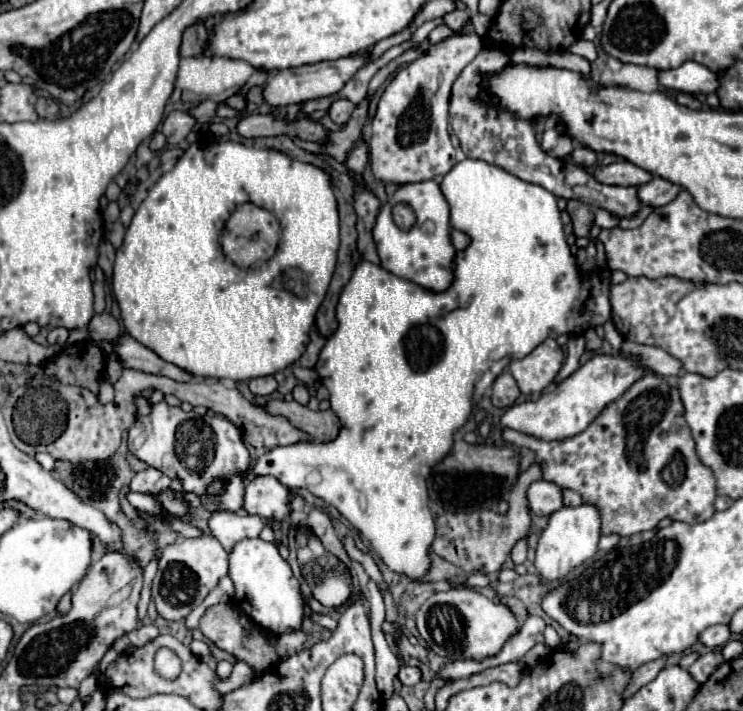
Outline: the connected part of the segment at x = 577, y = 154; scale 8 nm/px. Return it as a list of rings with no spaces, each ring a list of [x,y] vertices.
[[[576,147],[572,151],[572,159],[574,159],[576,165],[588,169],[588,167],[592,167],[596,163],[596,153],[590,151],[590,149],[586,149],[586,147]]]

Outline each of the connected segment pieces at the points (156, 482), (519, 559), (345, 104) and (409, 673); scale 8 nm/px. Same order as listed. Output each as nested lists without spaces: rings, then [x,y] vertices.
[[[154,467],[138,471],[134,475],[134,479],[130,481],[130,489],[144,493],[144,495],[156,495],[162,489],[168,489],[168,487],[170,487],[170,477],[162,475],[162,471],[154,469]]]
[[[520,539],[511,551],[511,559],[515,565],[524,563],[527,559],[528,545],[525,539]]]
[[[336,101],[330,107],[330,119],[336,125],[346,125],[350,115],[352,115],[352,109],[354,109],[354,103],[350,103],[350,101]]]
[[[400,659],[400,671],[398,671],[398,679],[404,685],[416,685],[420,681],[420,669],[418,667],[410,667],[404,663],[404,659]]]

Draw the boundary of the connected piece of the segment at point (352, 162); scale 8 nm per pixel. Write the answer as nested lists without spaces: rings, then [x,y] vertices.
[[[360,145],[360,147],[356,147],[356,149],[352,151],[352,155],[350,155],[350,159],[348,159],[348,167],[350,167],[354,173],[362,175],[364,169],[366,169],[366,165],[368,165],[366,145]]]

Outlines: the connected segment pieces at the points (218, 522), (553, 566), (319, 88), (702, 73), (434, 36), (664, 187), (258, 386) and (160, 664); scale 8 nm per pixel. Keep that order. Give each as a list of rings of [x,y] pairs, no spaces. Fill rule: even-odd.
[[[216,511],[210,517],[210,531],[222,543],[226,551],[232,549],[234,543],[246,537],[258,537],[264,529],[266,521],[258,515],[246,513],[230,513],[230,511]]]
[[[582,503],[578,507],[560,507],[554,511],[548,519],[548,527],[544,529],[538,549],[536,549],[536,567],[538,573],[544,579],[560,579],[574,567],[582,565],[588,557],[592,557],[598,549],[600,541],[600,525],[602,525],[602,515],[598,507],[592,503]]]
[[[364,53],[346,57],[346,59],[336,59],[336,61],[320,61],[314,65],[302,65],[302,67],[292,67],[292,69],[282,69],[282,71],[274,71],[268,85],[262,91],[262,97],[268,105],[272,107],[286,107],[286,105],[296,105],[296,103],[304,103],[310,99],[320,99],[320,97],[328,97],[334,95],[336,91],[340,91],[344,87],[344,83],[362,67],[366,65],[368,59]]]
[[[688,61],[688,63],[682,63],[678,69],[660,71],[658,83],[666,89],[684,91],[684,93],[692,93],[692,95],[712,93],[718,87],[718,75],[700,63]]]
[[[440,25],[440,27],[436,27],[432,33],[430,33],[430,45],[436,45],[436,43],[442,43],[444,39],[448,39],[448,37],[452,37],[454,35],[454,31],[448,27],[448,25]]]
[[[654,177],[650,183],[638,187],[638,199],[642,205],[650,205],[650,207],[662,207],[668,201],[672,201],[678,195],[680,187],[662,179],[662,177]]]
[[[256,377],[256,379],[250,381],[250,391],[254,395],[266,397],[266,395],[276,391],[276,379],[274,377]]]
[[[160,649],[155,655],[154,664],[156,671],[166,679],[175,679],[181,672],[181,661],[170,649]]]

